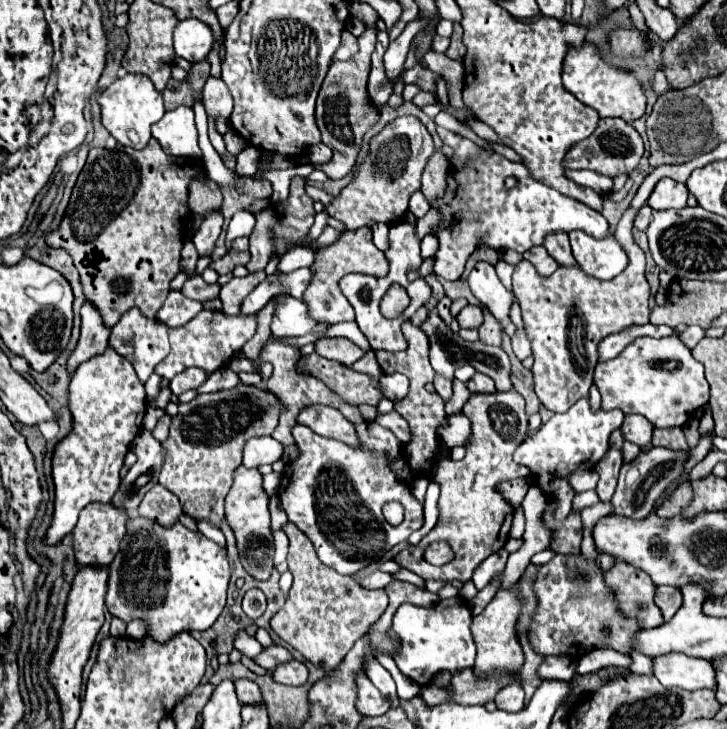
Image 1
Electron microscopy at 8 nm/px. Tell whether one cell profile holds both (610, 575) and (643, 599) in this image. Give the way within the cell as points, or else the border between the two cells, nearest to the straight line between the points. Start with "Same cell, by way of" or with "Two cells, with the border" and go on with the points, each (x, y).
Same cell, by way of (625, 589)

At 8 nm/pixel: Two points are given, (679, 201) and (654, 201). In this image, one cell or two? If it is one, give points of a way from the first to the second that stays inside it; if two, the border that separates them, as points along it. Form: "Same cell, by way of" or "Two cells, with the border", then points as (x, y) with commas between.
Same cell, by way of (667, 202)

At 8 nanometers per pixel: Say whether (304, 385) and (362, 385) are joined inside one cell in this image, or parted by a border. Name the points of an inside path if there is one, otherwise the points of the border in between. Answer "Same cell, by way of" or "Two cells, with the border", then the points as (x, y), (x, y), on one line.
Two cells, with the border (301, 356), (300, 360), (296, 363), (297, 372), (314, 376), (332, 389), (333, 392), (336, 392), (347, 404), (357, 407)

